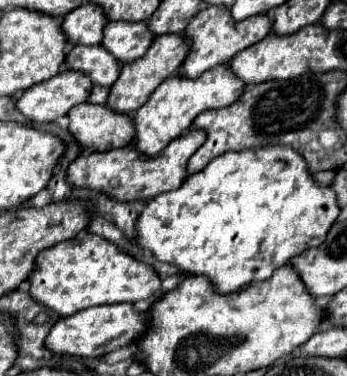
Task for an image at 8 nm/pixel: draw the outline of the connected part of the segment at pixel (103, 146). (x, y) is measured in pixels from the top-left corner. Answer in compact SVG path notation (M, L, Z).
M84 102L70 110L70 134L86 148L86 150L112 150L122 148L134 138L132 118L122 112L114 112L112 108L104 108L102 104Z

